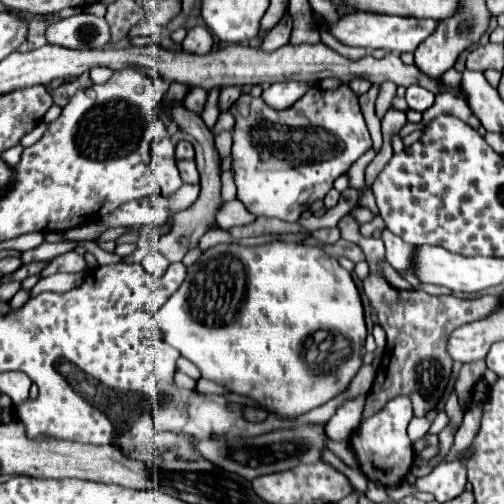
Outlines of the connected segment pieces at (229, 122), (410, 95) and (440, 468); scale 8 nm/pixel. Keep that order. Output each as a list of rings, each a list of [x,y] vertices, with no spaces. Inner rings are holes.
[[[229,112],[220,113],[218,120],[212,130],[214,136],[220,134],[224,130],[230,130],[235,124],[235,119]]]
[[[408,86],[406,88],[406,102],[412,110],[424,112],[434,104],[434,94],[422,86]]]
[[[444,462],[438,464],[428,476],[422,476],[414,482],[414,490],[430,492],[438,502],[448,502],[464,492],[466,486],[466,474],[464,466],[460,462]]]

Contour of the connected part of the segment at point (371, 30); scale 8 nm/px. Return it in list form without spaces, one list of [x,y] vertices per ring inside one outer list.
[[[358,12],[358,14],[348,14],[340,18],[334,26],[330,26],[332,34],[348,46],[362,46],[368,50],[374,48],[384,48],[394,54],[404,54],[404,52],[414,52],[428,36],[434,34],[438,22],[428,20],[428,18],[404,18],[404,16],[390,16],[390,14],[372,14],[372,12]]]

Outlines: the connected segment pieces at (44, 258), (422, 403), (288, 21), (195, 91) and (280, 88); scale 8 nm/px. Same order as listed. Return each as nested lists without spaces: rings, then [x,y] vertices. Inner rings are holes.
[[[42,242],[38,248],[22,252],[22,254],[20,254],[20,260],[22,260],[24,265],[31,262],[48,262],[48,260],[52,260],[54,256],[58,256],[58,254],[62,254],[62,252],[72,250],[74,246],[76,246],[76,244],[72,244],[72,242],[60,242],[60,244]]]
[[[368,274],[364,278],[364,294],[376,312],[378,324],[388,336],[388,344],[372,390],[368,392],[362,420],[376,414],[398,394],[408,394],[412,398],[414,416],[426,416],[428,410],[436,406],[436,398],[442,396],[450,378],[452,360],[448,358],[448,352],[444,352],[444,340],[448,340],[448,334],[458,326],[478,320],[480,316],[492,314],[496,306],[502,306],[498,296],[488,294],[464,300],[456,296],[430,296],[422,290],[396,290],[380,274]]]
[[[286,14],[286,18],[282,18],[282,20],[270,30],[270,34],[264,38],[264,42],[260,44],[260,50],[262,50],[262,52],[274,52],[274,50],[286,46],[288,40],[290,40],[290,32],[292,32],[292,18]]]
[[[192,88],[192,94],[188,94],[188,98],[184,98],[184,108],[194,112],[196,116],[202,116],[206,100],[208,100],[208,92],[204,88]]]
[[[286,80],[282,84],[272,84],[268,90],[262,92],[262,100],[272,106],[274,110],[286,110],[296,100],[300,100],[310,88],[318,86],[318,82],[304,82],[304,80]]]

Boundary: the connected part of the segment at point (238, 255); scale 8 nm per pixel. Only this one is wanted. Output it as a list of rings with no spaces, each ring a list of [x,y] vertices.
[[[270,242],[262,246],[236,246],[236,244],[218,244],[200,254],[200,258],[188,266],[186,278],[180,284],[180,288],[168,298],[168,302],[156,312],[156,322],[158,328],[164,334],[164,340],[176,348],[184,358],[194,362],[202,374],[202,378],[220,382],[228,386],[230,392],[244,394],[260,402],[266,410],[280,414],[280,416],[300,416],[306,414],[308,410],[326,404],[334,396],[338,396],[356,376],[356,372],[362,366],[362,356],[364,356],[364,338],[366,338],[366,324],[364,324],[364,308],[362,300],[358,294],[358,288],[350,276],[348,270],[344,270],[336,258],[324,254],[318,248],[308,248],[304,244],[292,244],[292,242]]]

